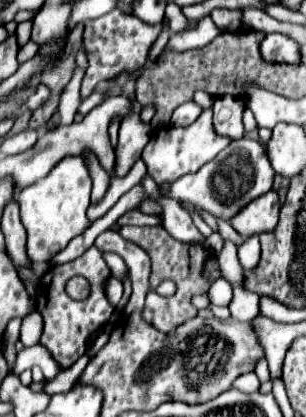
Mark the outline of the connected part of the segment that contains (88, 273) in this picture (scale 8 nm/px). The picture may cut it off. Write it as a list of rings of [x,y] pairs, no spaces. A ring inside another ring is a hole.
[[[89,248],[83,256],[79,256],[73,262],[61,264],[61,266],[53,266],[49,268],[47,274],[41,276],[39,280],[39,298],[37,298],[37,310],[43,316],[43,334],[39,344],[45,346],[51,356],[63,366],[69,368],[75,360],[79,360],[85,354],[85,346],[89,336],[101,328],[109,316],[113,314],[113,306],[107,302],[107,298],[103,296],[103,280],[107,280],[107,276],[111,274],[111,270],[107,268],[103,258],[93,258],[93,248]],[[71,276],[85,276],[91,284],[91,292],[85,300],[75,302],[65,294],[65,282]]]

